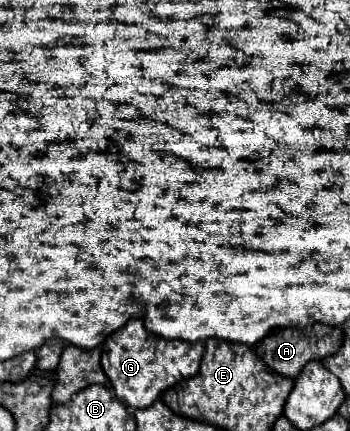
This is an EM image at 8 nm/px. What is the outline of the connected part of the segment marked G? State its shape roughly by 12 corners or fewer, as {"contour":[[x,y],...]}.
{"contour":[[139,319],[105,339],[101,367],[125,407],[145,409],[199,371],[205,345]]}

